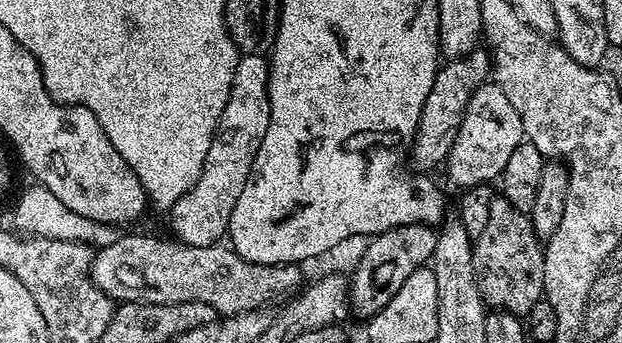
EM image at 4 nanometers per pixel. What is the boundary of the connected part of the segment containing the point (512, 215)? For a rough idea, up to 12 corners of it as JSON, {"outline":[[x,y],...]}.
{"outline":[[497,195],[474,238],[485,305],[525,317],[544,298],[544,246]]}

